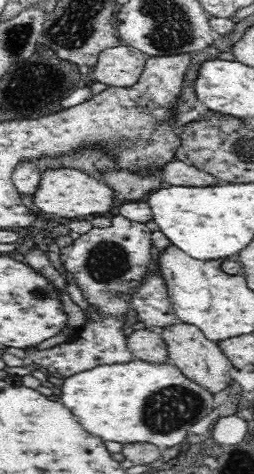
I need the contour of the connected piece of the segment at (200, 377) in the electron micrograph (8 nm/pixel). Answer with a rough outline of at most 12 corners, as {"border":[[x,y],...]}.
{"border":[[199,326],[161,328],[169,362],[212,395],[233,387],[231,360]]}

